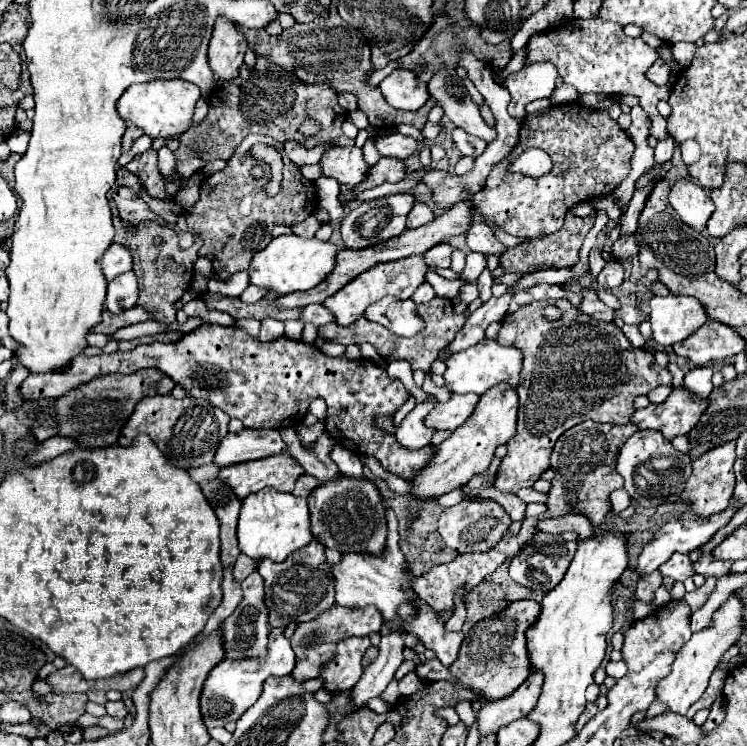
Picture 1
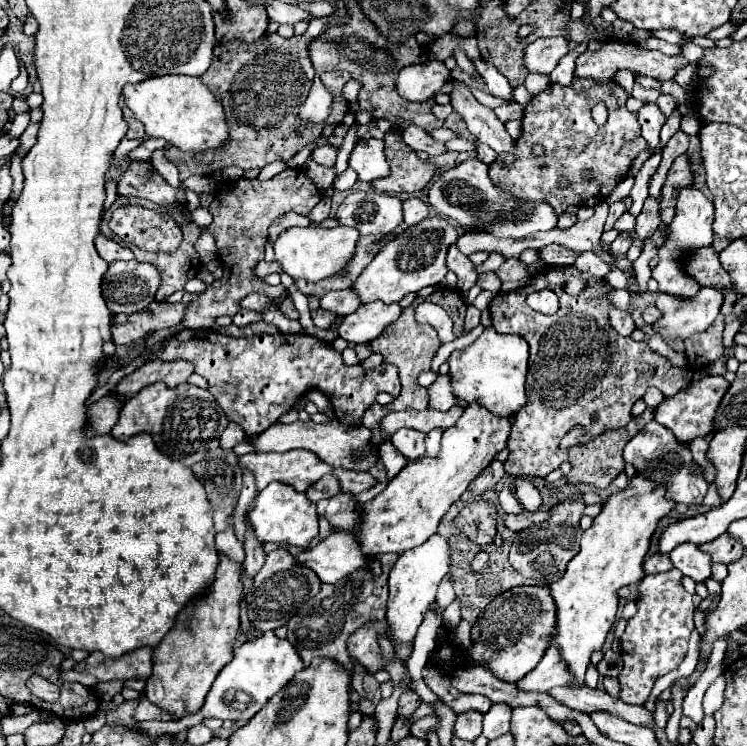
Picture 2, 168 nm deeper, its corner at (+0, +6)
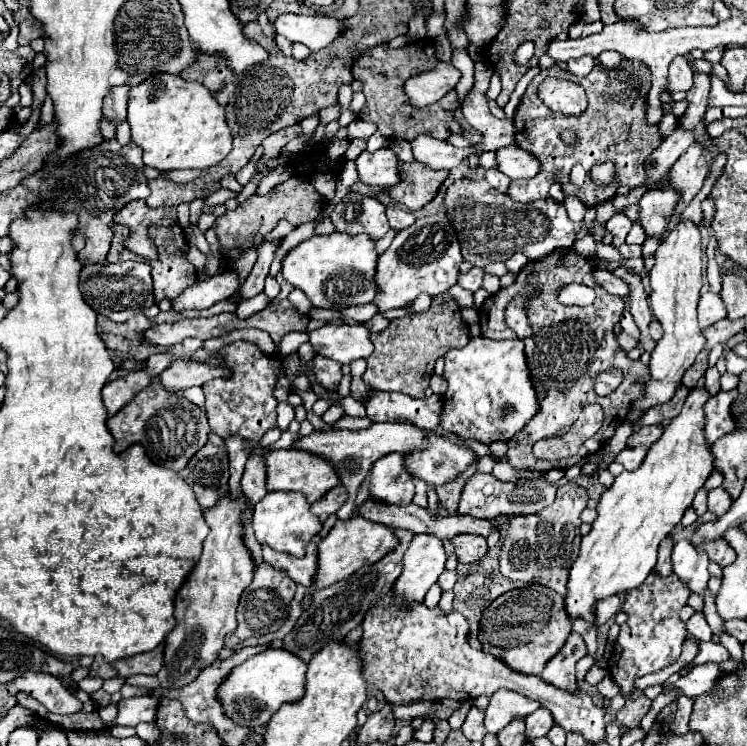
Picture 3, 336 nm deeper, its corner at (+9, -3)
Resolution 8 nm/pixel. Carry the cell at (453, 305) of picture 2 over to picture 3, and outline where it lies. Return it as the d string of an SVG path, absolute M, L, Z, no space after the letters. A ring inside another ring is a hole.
M446 292L432 300L432 306L424 314L408 314L402 318L390 320L384 332L372 334L374 352L366 358L366 372L364 382L374 388L404 392L414 398L422 398L424 390L428 388L430 376L434 374L434 364L440 356L444 356L450 348L466 346L468 326L460 316L460 306L456 300Z

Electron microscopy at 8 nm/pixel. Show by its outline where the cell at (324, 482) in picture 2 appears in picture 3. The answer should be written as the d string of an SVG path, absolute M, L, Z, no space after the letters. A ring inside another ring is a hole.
M336 486L334 490L326 492L318 502L312 504L312 512L322 516L322 514L336 514L336 510L348 500L348 490L344 486Z

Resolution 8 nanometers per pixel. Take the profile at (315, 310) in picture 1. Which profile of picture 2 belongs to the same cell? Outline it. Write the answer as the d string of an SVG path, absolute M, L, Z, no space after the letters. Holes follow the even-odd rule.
M343 289L343 291L329 291L325 297L321 297L321 309L323 311L331 311L337 317L347 317L351 315L357 307L359 307L359 299L355 297L355 293L351 289Z

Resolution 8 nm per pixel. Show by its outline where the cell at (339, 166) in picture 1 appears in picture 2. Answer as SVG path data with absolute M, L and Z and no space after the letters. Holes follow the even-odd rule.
M361 139L355 143L349 155L349 167L359 175L359 181L373 181L385 177L389 165L383 153L383 141L379 139Z

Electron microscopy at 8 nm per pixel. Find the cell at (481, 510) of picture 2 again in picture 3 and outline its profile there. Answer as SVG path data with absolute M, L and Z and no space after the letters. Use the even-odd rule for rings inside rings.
M458 534L458 538L452 538L452 544L454 544L454 554L458 562L464 562L464 564L474 564L488 552L484 536Z

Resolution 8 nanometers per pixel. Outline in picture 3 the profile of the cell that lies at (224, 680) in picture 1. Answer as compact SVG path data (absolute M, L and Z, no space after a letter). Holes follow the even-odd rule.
M270 648L266 652L260 652L240 666L232 668L232 672L224 678L224 682L218 688L218 700L226 712L228 718L232 718L240 726L258 728L266 726L270 722L272 714L280 710L286 702L298 702L306 692L306 662L288 650L282 648Z

